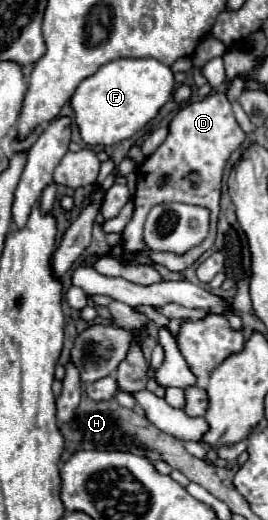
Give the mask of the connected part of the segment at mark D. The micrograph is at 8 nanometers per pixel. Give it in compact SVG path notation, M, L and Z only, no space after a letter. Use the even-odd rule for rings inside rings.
M210 93L200 101L188 103L182 107L176 117L170 121L168 137L166 141L138 167L138 183L134 193L134 217L126 225L124 231L124 249L126 259L134 251L144 251L152 262L164 267L170 267L170 271L182 273L190 265L198 261L198 257L208 251L214 245L216 239L216 221L220 213L220 195L222 195L222 175L226 169L226 163L230 155L246 141L246 133L240 129L232 105L226 97L226 93ZM168 201L182 201L182 203L196 203L200 207L210 209L210 233L208 239L198 245L198 249L190 249L190 253L182 257L174 257L173 253L148 251L142 241L142 227L146 221L146 215L154 205L168 203Z

